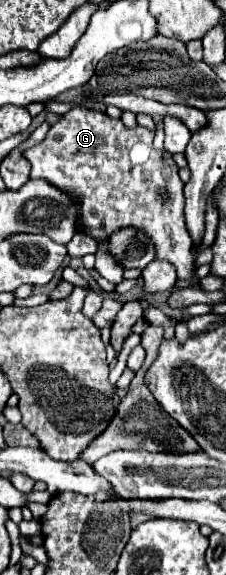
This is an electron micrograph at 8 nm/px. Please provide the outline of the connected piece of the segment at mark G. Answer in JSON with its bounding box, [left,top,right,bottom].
[22,107,194,279]

